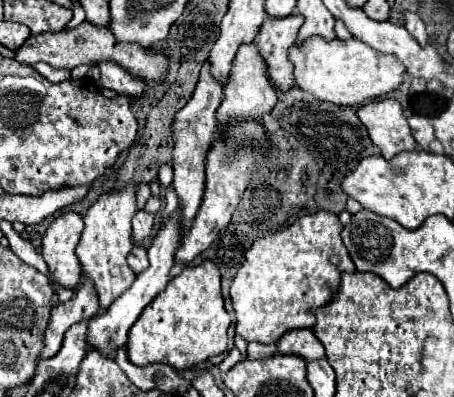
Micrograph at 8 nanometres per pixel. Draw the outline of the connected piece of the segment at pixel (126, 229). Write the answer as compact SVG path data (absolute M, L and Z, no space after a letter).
M127 186L123 192L101 196L83 218L85 228L77 246L77 258L83 270L83 278L87 276L95 286L99 306L103 310L107 310L109 304L119 298L135 280L133 270L127 266L127 254L133 248L131 218L135 212L135 188Z

